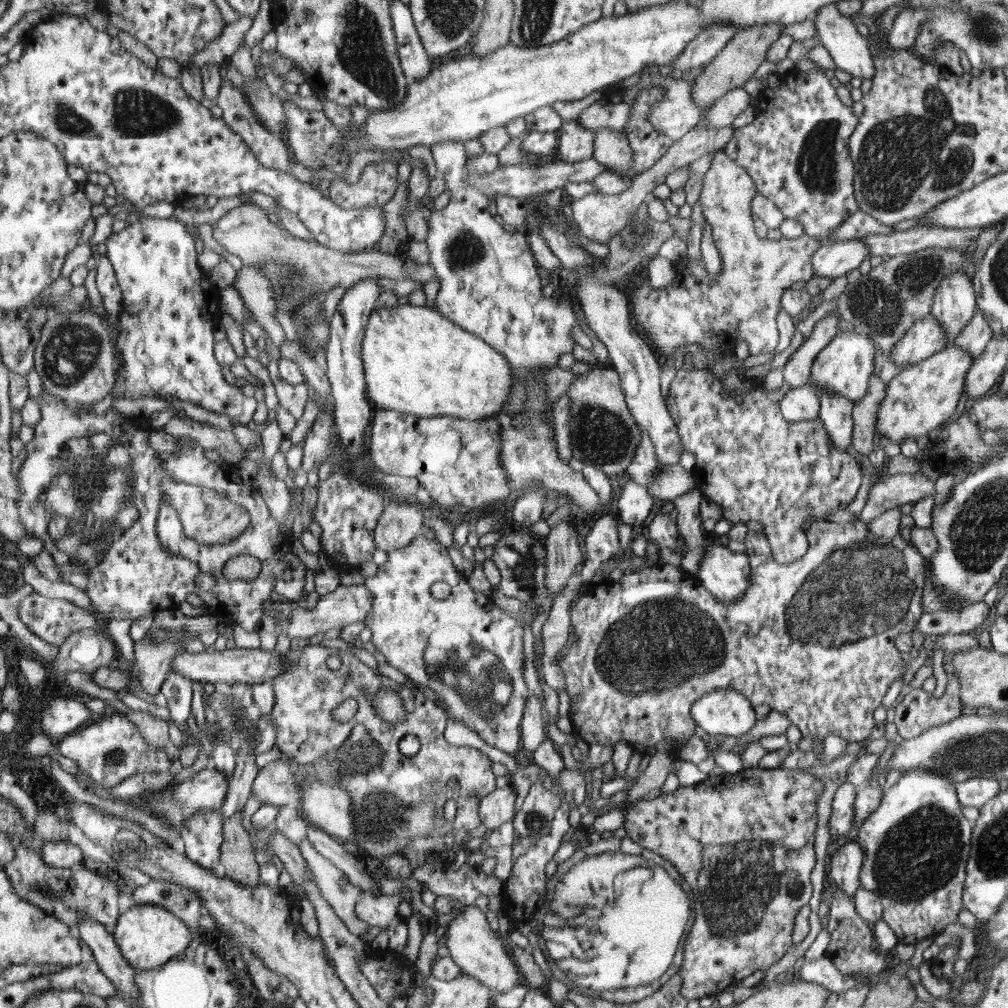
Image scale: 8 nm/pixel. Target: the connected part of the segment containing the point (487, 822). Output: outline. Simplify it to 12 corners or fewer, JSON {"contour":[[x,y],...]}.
{"contour":[[510,784],[481,798],[478,814],[488,833],[516,814]]}

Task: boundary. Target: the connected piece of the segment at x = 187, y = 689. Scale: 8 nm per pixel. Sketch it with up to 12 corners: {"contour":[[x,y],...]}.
{"contour":[[176,668],[160,688],[178,730],[191,714],[192,680]]}

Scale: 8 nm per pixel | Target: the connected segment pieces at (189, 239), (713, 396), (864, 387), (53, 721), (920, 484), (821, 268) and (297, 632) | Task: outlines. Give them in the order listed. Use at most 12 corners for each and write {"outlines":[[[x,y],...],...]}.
{"outlines":[[[174,217],[106,240],[120,398],[247,425],[214,356],[224,298]],[[678,367],[667,409],[692,477],[776,563],[856,498],[858,463],[785,382]],[[840,330],[809,384],[852,403],[868,394],[874,341]],[[85,698],[48,702],[40,726],[48,736],[79,730],[95,717]],[[921,473],[884,476],[871,488],[860,520],[935,495]],[[857,239],[822,244],[812,255],[815,274],[838,278],[870,257]],[[341,585],[309,608],[293,607],[277,636],[309,638],[364,621],[372,592]]]}

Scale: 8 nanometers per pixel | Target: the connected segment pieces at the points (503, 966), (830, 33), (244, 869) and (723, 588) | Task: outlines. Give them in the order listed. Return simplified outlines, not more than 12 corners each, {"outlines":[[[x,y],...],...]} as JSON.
{"outlines":[[[466,905],[450,921],[454,963],[490,993],[523,976],[492,932],[487,914]],[[836,5],[816,14],[817,37],[835,65],[872,79],[873,47]],[[244,810],[223,822],[220,862],[240,886],[260,883]],[[706,545],[698,578],[718,601],[751,585],[750,560],[728,545]]]}

